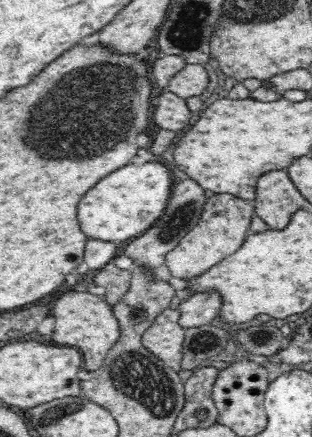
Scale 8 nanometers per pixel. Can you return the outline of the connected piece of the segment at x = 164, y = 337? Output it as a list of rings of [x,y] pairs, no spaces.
[[[166,308],[142,334],[142,345],[161,359],[165,365],[179,372],[185,329],[179,324],[179,310]]]

